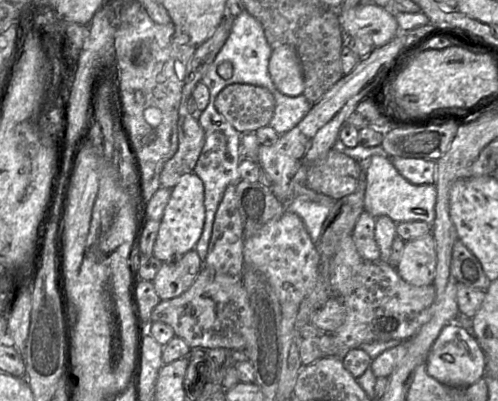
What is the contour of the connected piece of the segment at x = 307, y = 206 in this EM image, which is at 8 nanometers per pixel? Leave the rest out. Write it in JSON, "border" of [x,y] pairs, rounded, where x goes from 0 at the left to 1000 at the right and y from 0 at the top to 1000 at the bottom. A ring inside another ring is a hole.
{"border":[[[592,494],[570,511],[576,526],[596,534],[606,546],[624,599],[637,608],[649,579],[649,559],[669,511],[637,506],[618,494]]]}

